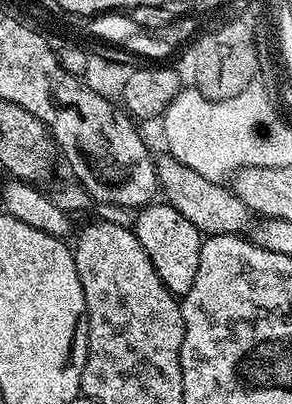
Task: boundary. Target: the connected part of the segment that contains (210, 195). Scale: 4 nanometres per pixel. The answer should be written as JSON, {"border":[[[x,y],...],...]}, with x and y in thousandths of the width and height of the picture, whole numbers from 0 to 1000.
{"border":[[[579,384],[531,386],[527,411],[541,463],[565,505],[616,522],[616,532],[630,532],[630,542],[644,542],[644,552],[658,552],[658,562],[671,562],[695,589],[798,577],[829,582],[860,564],[856,515],[801,480],[784,455],[699,443],[699,433],[682,433],[651,413],[630,413],[623,403]]]}

